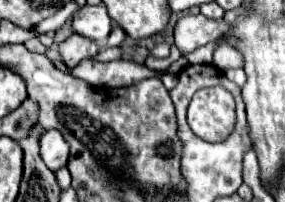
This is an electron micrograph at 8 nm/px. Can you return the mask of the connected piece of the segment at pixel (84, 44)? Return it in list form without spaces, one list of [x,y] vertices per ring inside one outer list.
[[[72,33],[66,41],[62,41],[58,45],[60,49],[60,55],[66,63],[66,67],[76,67],[82,59],[90,59],[98,53],[98,45],[86,37],[78,37],[76,33]]]

